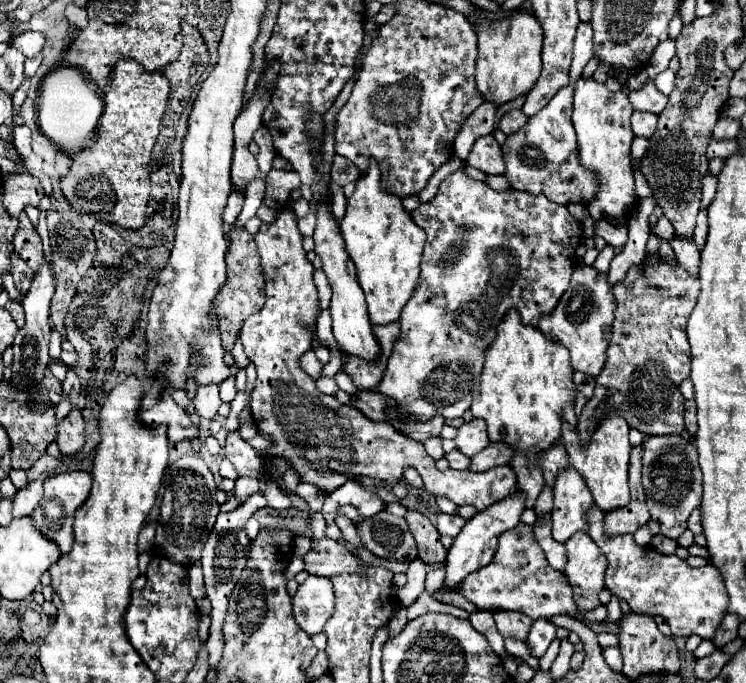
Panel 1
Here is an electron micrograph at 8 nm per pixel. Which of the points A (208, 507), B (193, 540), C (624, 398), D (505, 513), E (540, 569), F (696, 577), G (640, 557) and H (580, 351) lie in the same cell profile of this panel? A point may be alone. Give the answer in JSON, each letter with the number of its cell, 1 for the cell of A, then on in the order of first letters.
{"A":1,"B":1,"C":2,"D":3,"E":4,"F":5,"G":5,"H":6}

